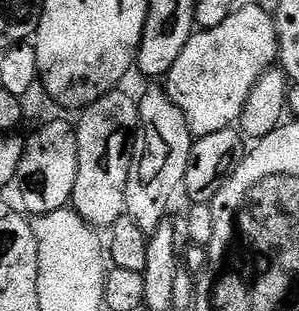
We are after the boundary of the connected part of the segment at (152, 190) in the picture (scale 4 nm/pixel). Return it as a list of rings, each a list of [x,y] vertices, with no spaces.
[[[163,87],[152,88],[144,97],[139,97],[140,132],[144,136],[145,156],[138,160],[134,178],[129,179],[124,197],[126,215],[145,234],[156,232],[169,215],[168,203],[184,187],[186,166],[190,162],[190,150],[194,137],[188,128],[182,110],[168,97]]]

